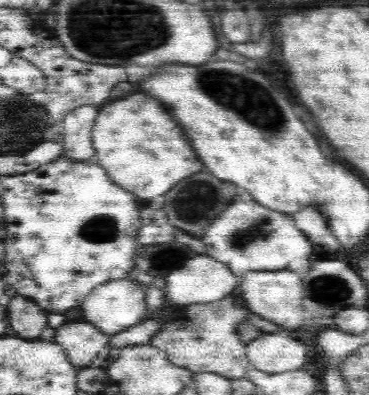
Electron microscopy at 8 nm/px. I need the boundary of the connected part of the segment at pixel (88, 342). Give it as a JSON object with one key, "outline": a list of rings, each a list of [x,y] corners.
{"outline":[[[79,318],[61,325],[56,331],[55,342],[63,347],[67,359],[80,369],[93,363],[97,353],[108,344],[110,338],[110,334]]]}

